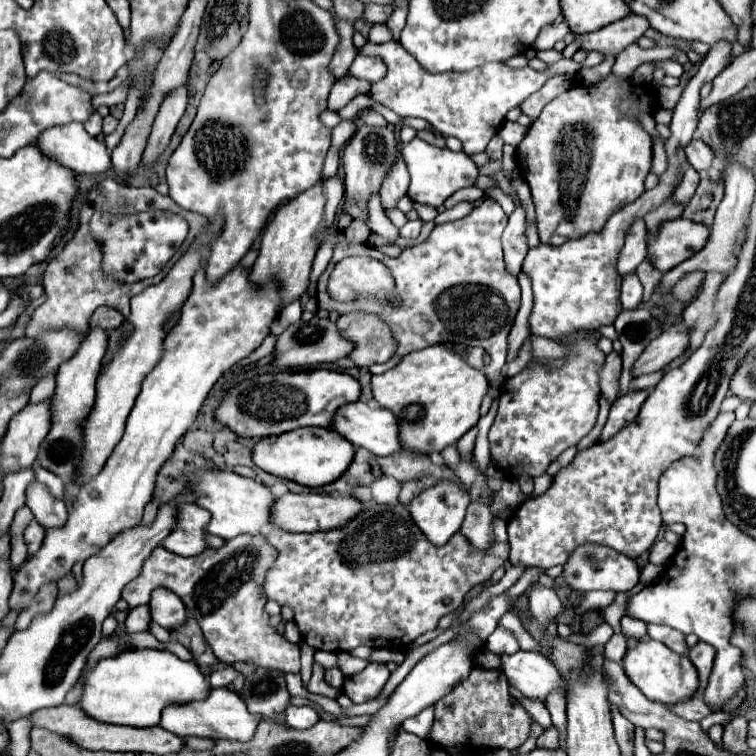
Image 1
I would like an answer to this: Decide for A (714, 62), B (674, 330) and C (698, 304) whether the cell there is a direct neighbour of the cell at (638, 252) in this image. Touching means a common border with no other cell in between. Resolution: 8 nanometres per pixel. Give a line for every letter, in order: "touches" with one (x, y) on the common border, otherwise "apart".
A: touches (623, 245)
B: apart
C: apart

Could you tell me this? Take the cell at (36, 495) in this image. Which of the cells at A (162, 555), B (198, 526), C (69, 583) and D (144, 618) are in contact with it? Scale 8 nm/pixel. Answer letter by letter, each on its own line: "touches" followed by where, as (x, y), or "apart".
A: apart
B: apart
C: apart
D: apart

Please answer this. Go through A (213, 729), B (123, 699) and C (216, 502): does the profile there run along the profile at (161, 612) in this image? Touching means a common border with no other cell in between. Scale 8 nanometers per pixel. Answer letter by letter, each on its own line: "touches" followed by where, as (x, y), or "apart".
A: apart
B: apart
C: apart

